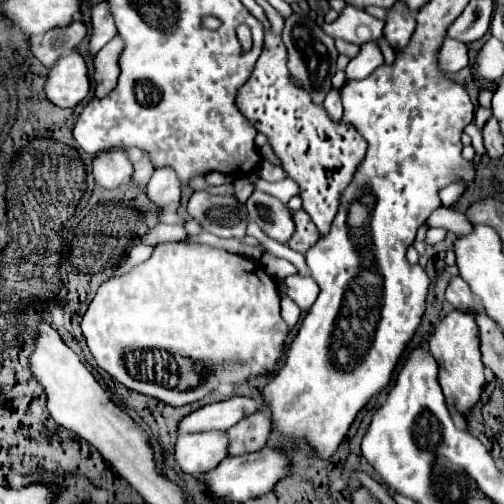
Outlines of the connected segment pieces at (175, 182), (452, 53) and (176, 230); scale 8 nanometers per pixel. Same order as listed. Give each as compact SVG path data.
M158 168L146 184L146 192L148 200L158 210L164 210L174 202L180 202L180 180L172 168Z
M444 40L442 48L436 52L436 62L442 72L458 72L468 66L468 50L464 42Z
M156 224L152 230L148 230L140 242L144 246L158 246L158 244L164 244L164 242L176 242L176 240L182 240L186 236L184 228L182 226L172 226L172 224Z

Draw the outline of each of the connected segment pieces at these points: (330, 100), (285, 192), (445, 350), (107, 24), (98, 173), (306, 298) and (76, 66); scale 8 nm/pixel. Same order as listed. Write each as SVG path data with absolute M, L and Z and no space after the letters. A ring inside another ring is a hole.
M332 88L328 92L328 98L324 100L324 108L330 114L330 118L334 122L338 122L342 118L342 102L340 102L340 88Z
M257 173L249 174L247 179L254 185L255 189L274 194L274 196L280 198L284 204L286 204L292 196L298 194L298 186L296 186L296 182L292 182L292 180L282 180L282 182L271 183L259 177Z
M450 310L430 338L430 352L438 362L438 380L444 390L446 404L456 408L460 414L468 414L468 410L474 408L484 388L484 366L480 362L478 346L478 326L472 314L460 310Z
M100 2L92 8L90 28L92 28L92 36L90 36L90 44L88 44L88 54L96 56L98 50L116 36L116 26L114 26L112 16L108 14L104 2Z
M110 150L94 156L92 174L98 186L102 188L118 188L120 184L130 182L132 164L124 150Z
M288 276L286 278L286 286L288 286L288 296L306 312L312 302L316 300L318 294L318 286L314 284L314 280L310 282L308 278L302 276Z
M78 52L60 56L60 62L48 70L44 94L58 108L74 108L90 92L88 68Z

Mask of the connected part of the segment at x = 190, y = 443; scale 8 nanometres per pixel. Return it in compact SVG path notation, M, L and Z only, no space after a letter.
M220 432L182 434L174 444L176 466L190 476L202 476L226 458L228 438Z

